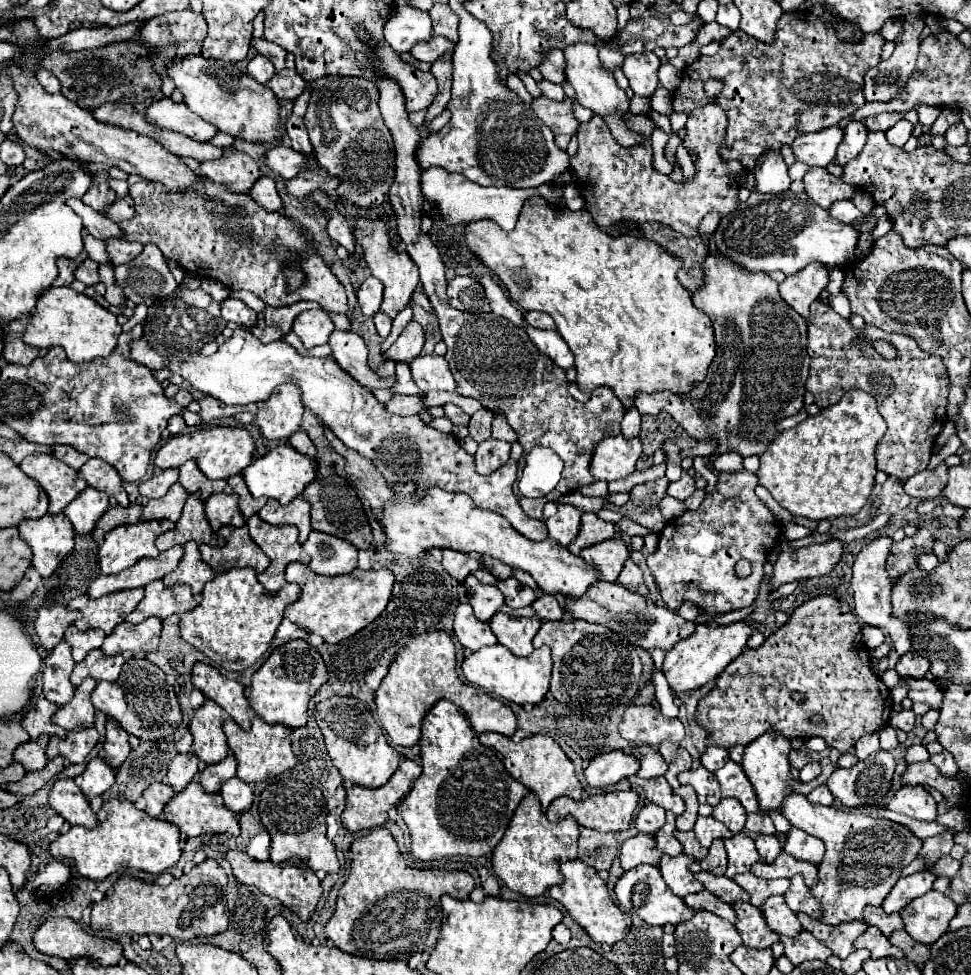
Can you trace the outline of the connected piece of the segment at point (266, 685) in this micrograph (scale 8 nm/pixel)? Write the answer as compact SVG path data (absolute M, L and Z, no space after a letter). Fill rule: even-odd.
M291 640L275 648L263 666L253 674L249 704L265 722L285 724L289 728L303 726L307 722L307 704L325 682L327 668L317 648L313 648L307 640Z

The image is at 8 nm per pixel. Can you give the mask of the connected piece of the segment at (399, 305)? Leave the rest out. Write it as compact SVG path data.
M359 220L355 224L355 236L359 240L359 244L365 250L365 260L371 268L371 274L375 278L379 278L385 286L383 292L383 304L381 304L381 312L385 312L389 318L395 318L409 302L415 286L419 284L419 272L417 266L411 262L411 256L407 252L399 252L395 248L391 248L389 244L389 234L387 234L387 226L383 222L369 222L369 220Z

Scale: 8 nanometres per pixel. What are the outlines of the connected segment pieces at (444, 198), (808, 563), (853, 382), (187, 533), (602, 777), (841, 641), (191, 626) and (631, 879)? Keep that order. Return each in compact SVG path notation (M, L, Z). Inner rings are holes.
M429 168L429 170L425 170L421 174L421 190L423 190L423 196L427 198L427 202L439 206L439 214L449 224L467 224L471 220L485 220L485 218L489 218L489 220L497 222L503 230L513 230L515 228L515 222L519 218L521 206L531 196L543 196L551 204L561 204L561 196L557 196L551 190L551 184L545 184L545 186L539 186L539 188L533 188L533 190L483 188L483 186L463 178L461 174L447 174L441 168Z
M829 540L823 544L811 544L799 550L791 550L787 544L781 548L781 554L775 562L775 570L771 576L773 588L779 588L785 582L793 582L797 578L813 578L825 576L833 570L833 566L841 560L843 542Z
M813 302L809 328L809 356L811 370L807 378L807 390L813 392L815 404L827 408L841 400L851 388L859 388L877 400L879 414L887 422L885 436L877 442L877 468L899 480L927 468L933 442L947 422L945 406L949 392L949 376L939 356L923 352L913 338L903 334L887 334L875 326L863 330L851 328L849 320L841 318L829 304ZM885 338L897 348L895 360L885 360L873 348L873 340Z
M191 494L183 506L181 518L177 520L175 528L169 530L167 534L161 534L159 538L175 538L175 544L185 544L189 540L211 542L213 538L221 536L217 536L209 528L207 516L203 516L203 500L199 498L199 494Z
M611 750L595 756L585 768L585 778L589 786L605 788L609 784L619 782L621 778L629 778L639 770L639 762L625 754L623 750Z
M823 594L823 596L817 596L817 598L813 598L813 600L805 602L805 604L801 604L801 606L791 614L789 622L783 624L777 632L773 632L773 634L763 642L761 648L757 648L757 650L749 650L749 648L747 648L739 658L735 658L735 662L731 662L731 664L723 670L723 674L719 674L719 678L717 678L717 682L715 682L715 688L699 702L697 720L707 728L707 732L711 732L711 736L713 736L723 748L731 748L731 746L735 746L735 744L743 744L743 746L745 746L745 744L749 744L751 740L755 740L757 736L765 734L767 730L779 730L779 732L781 732L783 736L787 736L787 738L795 738L795 736L799 736L799 738L819 736L819 738L823 738L823 740L827 742L829 748L837 748L837 750L843 754L843 752L849 752L849 750L855 746L855 742L857 742L863 734L877 732L877 730L881 730L881 728L889 722L889 718L891 718L891 704L893 704L893 702L891 702L891 692L889 692L889 688L881 682L881 678L879 678L877 674L871 672L869 650L867 650L867 646L865 646L863 640L861 640L861 622L859 622L859 618L855 618L851 606L847 606L845 602L835 600L835 596ZM791 692L799 692L799 694L803 696L803 702L795 702L795 700L791 698ZM815 712L823 716L823 724L821 724L821 726L813 726L813 724L809 722L809 716L813 716Z
M235 568L225 574L215 574L201 592L201 604L195 606L195 610L181 614L181 636L213 662L229 670L243 670L267 652L283 620L285 608L297 600L299 592L299 586L285 584L283 590L271 594L261 586L257 572L251 568Z
M639 864L637 868L631 868L629 872L625 872L615 884L615 896L617 896L617 902L621 904L621 908L625 912L637 914L649 926L679 924L683 920L691 920L695 914L693 910L687 910L687 904L669 890L659 868L651 866L651 864Z

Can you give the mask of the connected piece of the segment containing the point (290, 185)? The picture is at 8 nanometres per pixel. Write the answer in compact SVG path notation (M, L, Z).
M319 170L319 172L303 172L303 174L299 174L299 178L287 180L285 188L289 194L293 194L297 198L305 198L307 194L311 194L317 188L327 192L331 198L337 198L337 192L335 192L337 184L339 184L337 178L331 178L325 170Z

